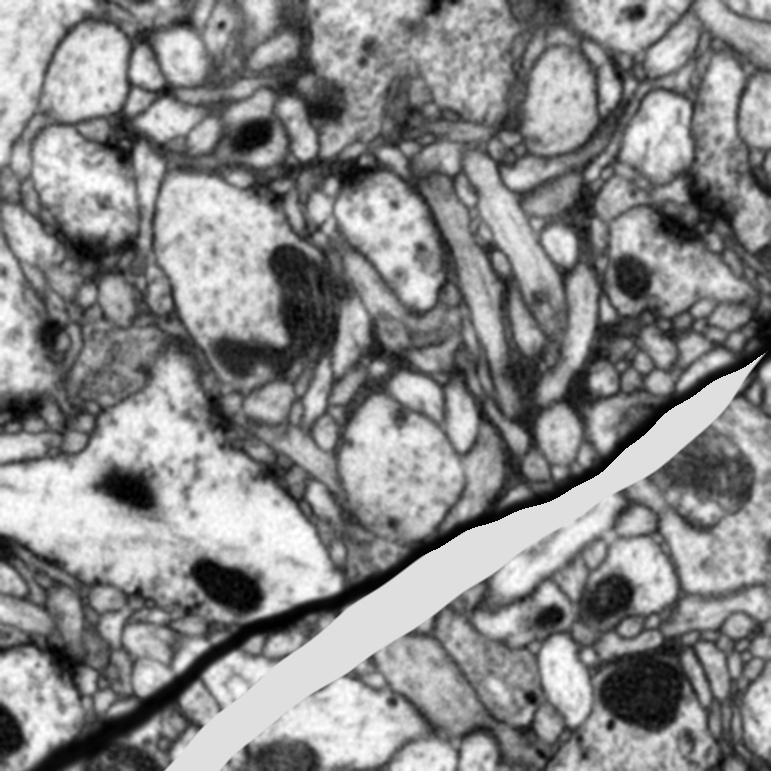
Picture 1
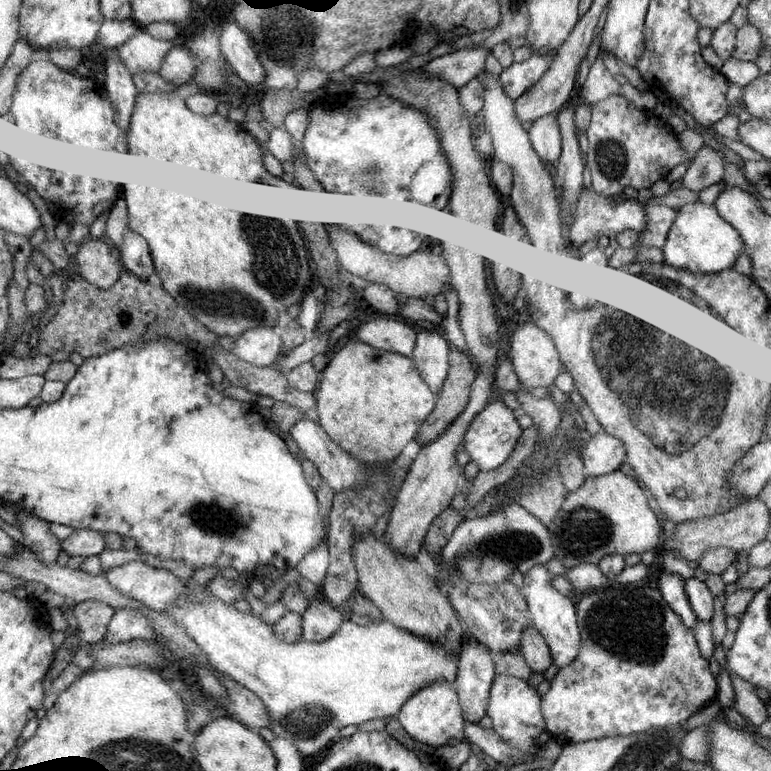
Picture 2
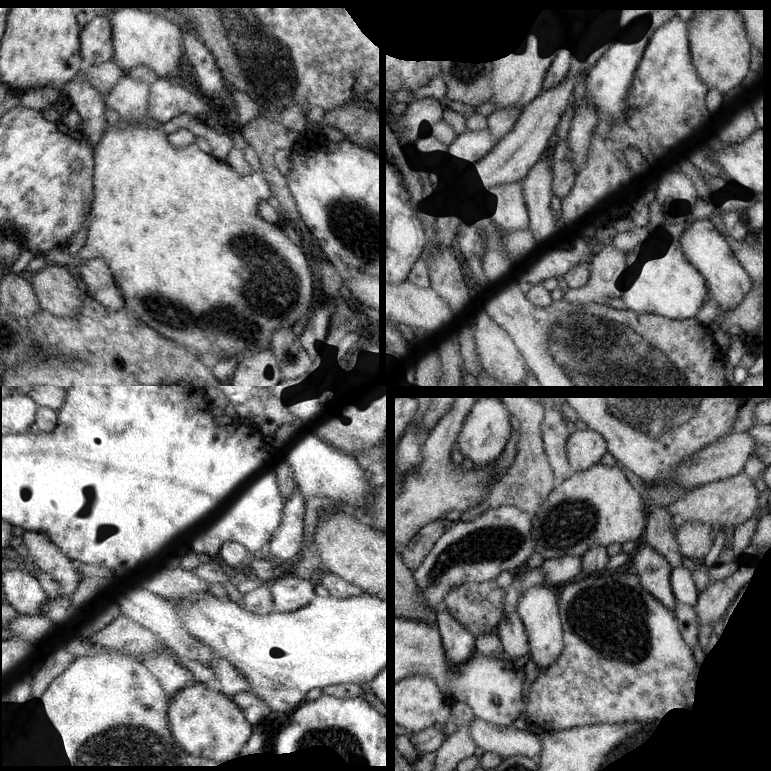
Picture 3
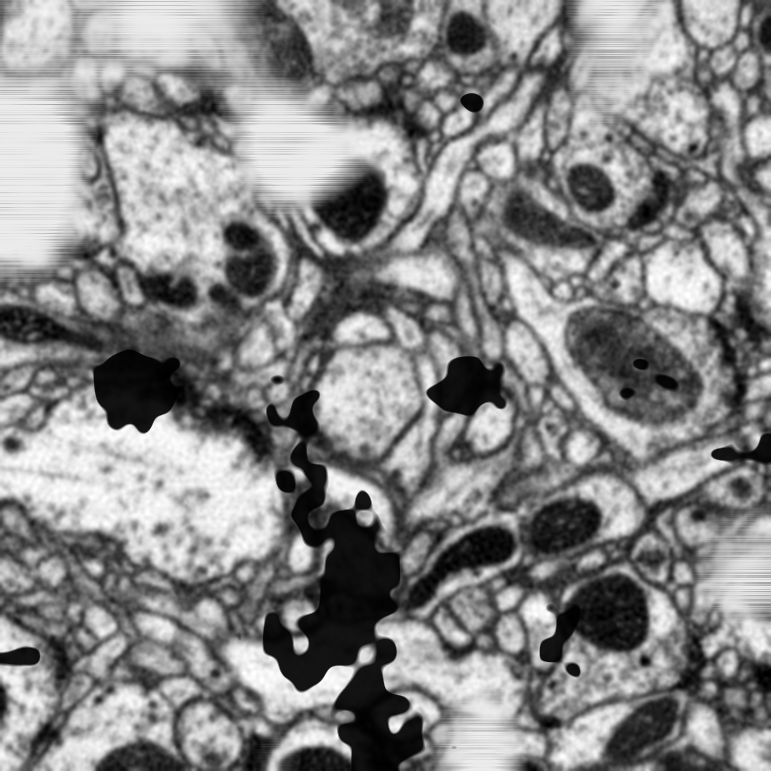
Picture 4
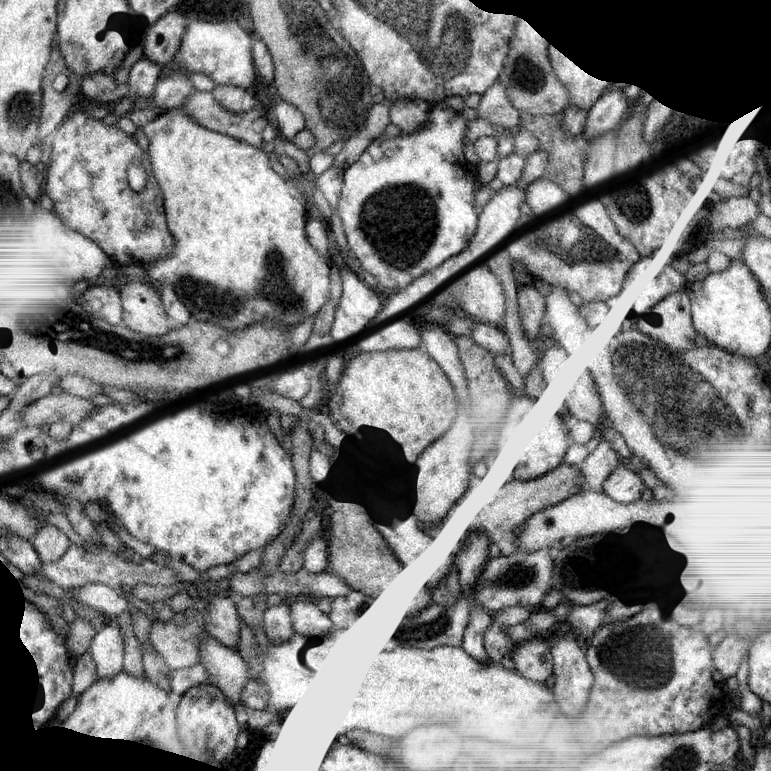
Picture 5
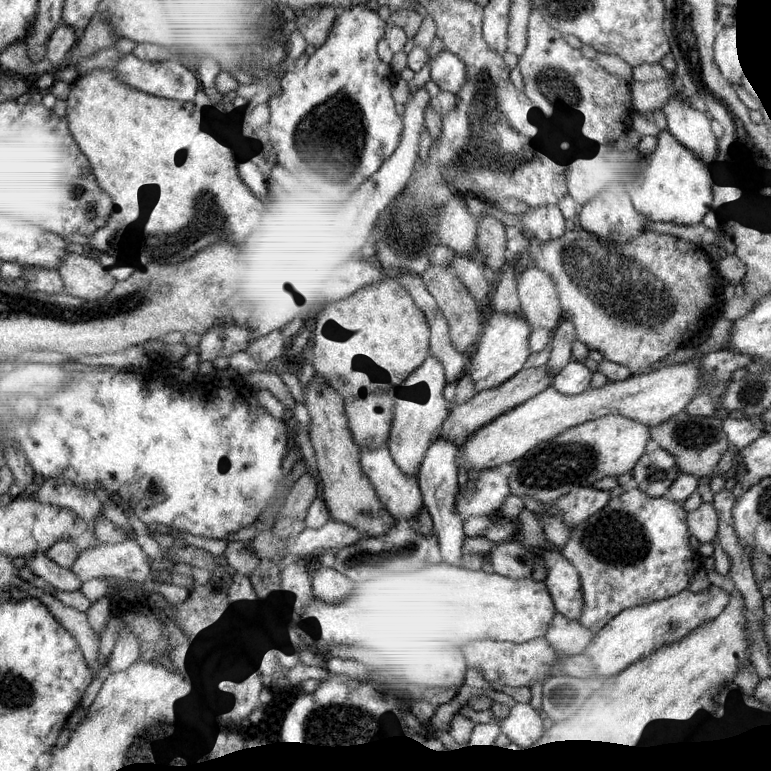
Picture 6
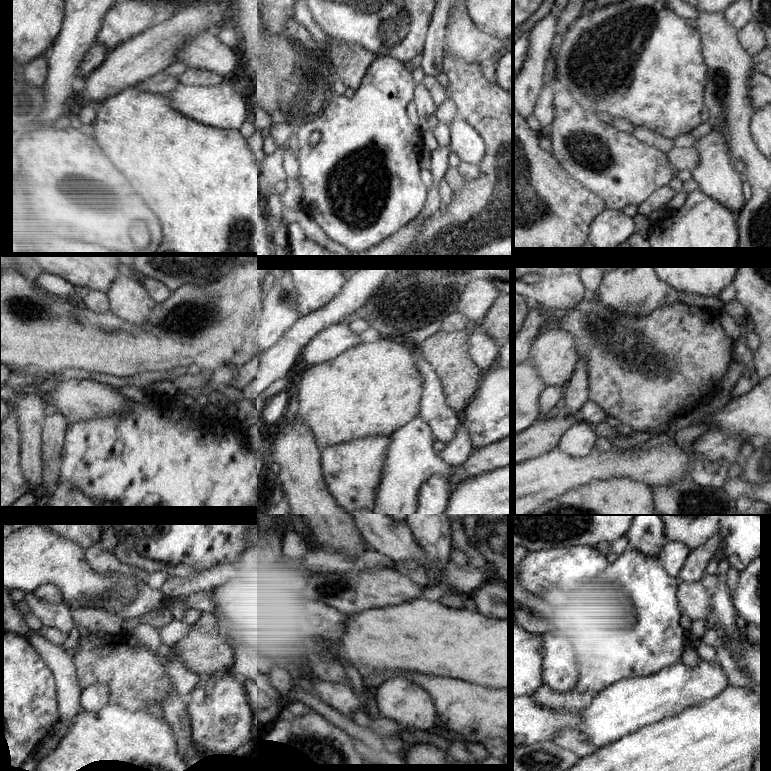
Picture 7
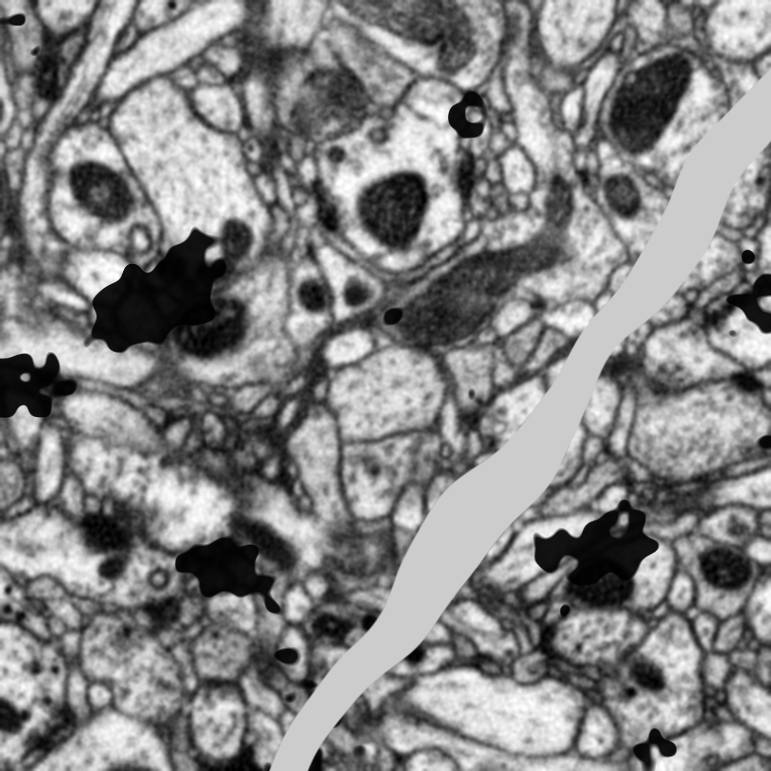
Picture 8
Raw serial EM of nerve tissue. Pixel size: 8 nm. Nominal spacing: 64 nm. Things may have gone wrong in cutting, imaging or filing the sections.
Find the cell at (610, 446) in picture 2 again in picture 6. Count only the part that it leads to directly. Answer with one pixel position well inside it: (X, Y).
(574, 380)

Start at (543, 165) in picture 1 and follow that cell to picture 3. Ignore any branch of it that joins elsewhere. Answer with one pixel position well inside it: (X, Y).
(465, 151)

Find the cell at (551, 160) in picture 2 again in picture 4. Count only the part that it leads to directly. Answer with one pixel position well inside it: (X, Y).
(498, 161)

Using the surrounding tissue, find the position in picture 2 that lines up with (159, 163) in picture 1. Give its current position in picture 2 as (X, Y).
(131, 97)

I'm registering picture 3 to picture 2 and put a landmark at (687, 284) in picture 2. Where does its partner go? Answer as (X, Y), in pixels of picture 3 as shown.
(639, 331)

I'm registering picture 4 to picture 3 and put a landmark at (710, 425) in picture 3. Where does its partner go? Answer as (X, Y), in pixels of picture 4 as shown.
(712, 421)

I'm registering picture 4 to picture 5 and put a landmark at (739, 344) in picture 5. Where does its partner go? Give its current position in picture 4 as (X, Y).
(691, 303)

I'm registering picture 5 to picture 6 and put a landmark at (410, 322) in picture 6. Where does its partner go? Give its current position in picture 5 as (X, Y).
(437, 387)

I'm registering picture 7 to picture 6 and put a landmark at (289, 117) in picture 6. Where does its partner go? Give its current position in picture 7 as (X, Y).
(321, 161)

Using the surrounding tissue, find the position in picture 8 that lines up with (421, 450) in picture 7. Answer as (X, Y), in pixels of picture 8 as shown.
(433, 457)

